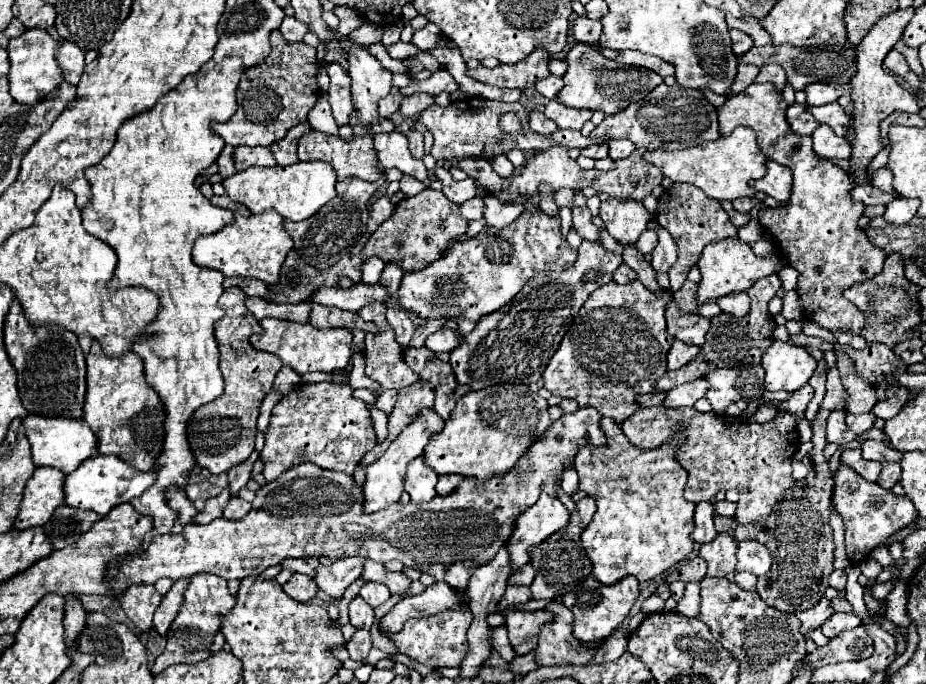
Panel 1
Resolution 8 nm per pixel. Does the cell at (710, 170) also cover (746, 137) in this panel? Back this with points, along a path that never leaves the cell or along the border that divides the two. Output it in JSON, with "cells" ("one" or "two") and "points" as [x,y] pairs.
{"cells":"one","points":[[732,159]]}

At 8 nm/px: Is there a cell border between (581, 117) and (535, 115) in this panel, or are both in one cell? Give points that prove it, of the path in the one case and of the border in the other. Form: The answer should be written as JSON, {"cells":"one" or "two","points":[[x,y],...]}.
{"cells":"two","points":[[543,112],[546,115],[546,118],[549,118],[551,121],[554,121],[558,125],[559,129]]}

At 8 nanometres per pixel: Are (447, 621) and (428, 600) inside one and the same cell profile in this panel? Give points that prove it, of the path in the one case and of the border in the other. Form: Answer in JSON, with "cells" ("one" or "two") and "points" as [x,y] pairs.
{"cells":"two","points":[[389,638],[401,632],[408,620],[417,617],[435,616],[443,611],[461,609],[465,606]]}

